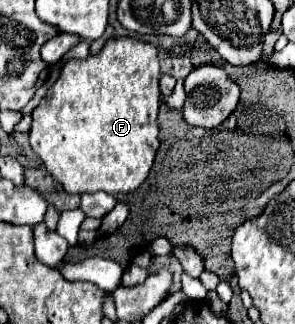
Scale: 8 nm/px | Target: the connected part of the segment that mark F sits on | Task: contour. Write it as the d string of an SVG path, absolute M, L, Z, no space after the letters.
M111 37L97 55L63 65L59 79L33 111L29 143L67 193L107 191L117 195L133 191L145 181L159 148L159 77L157 45L133 37Z

